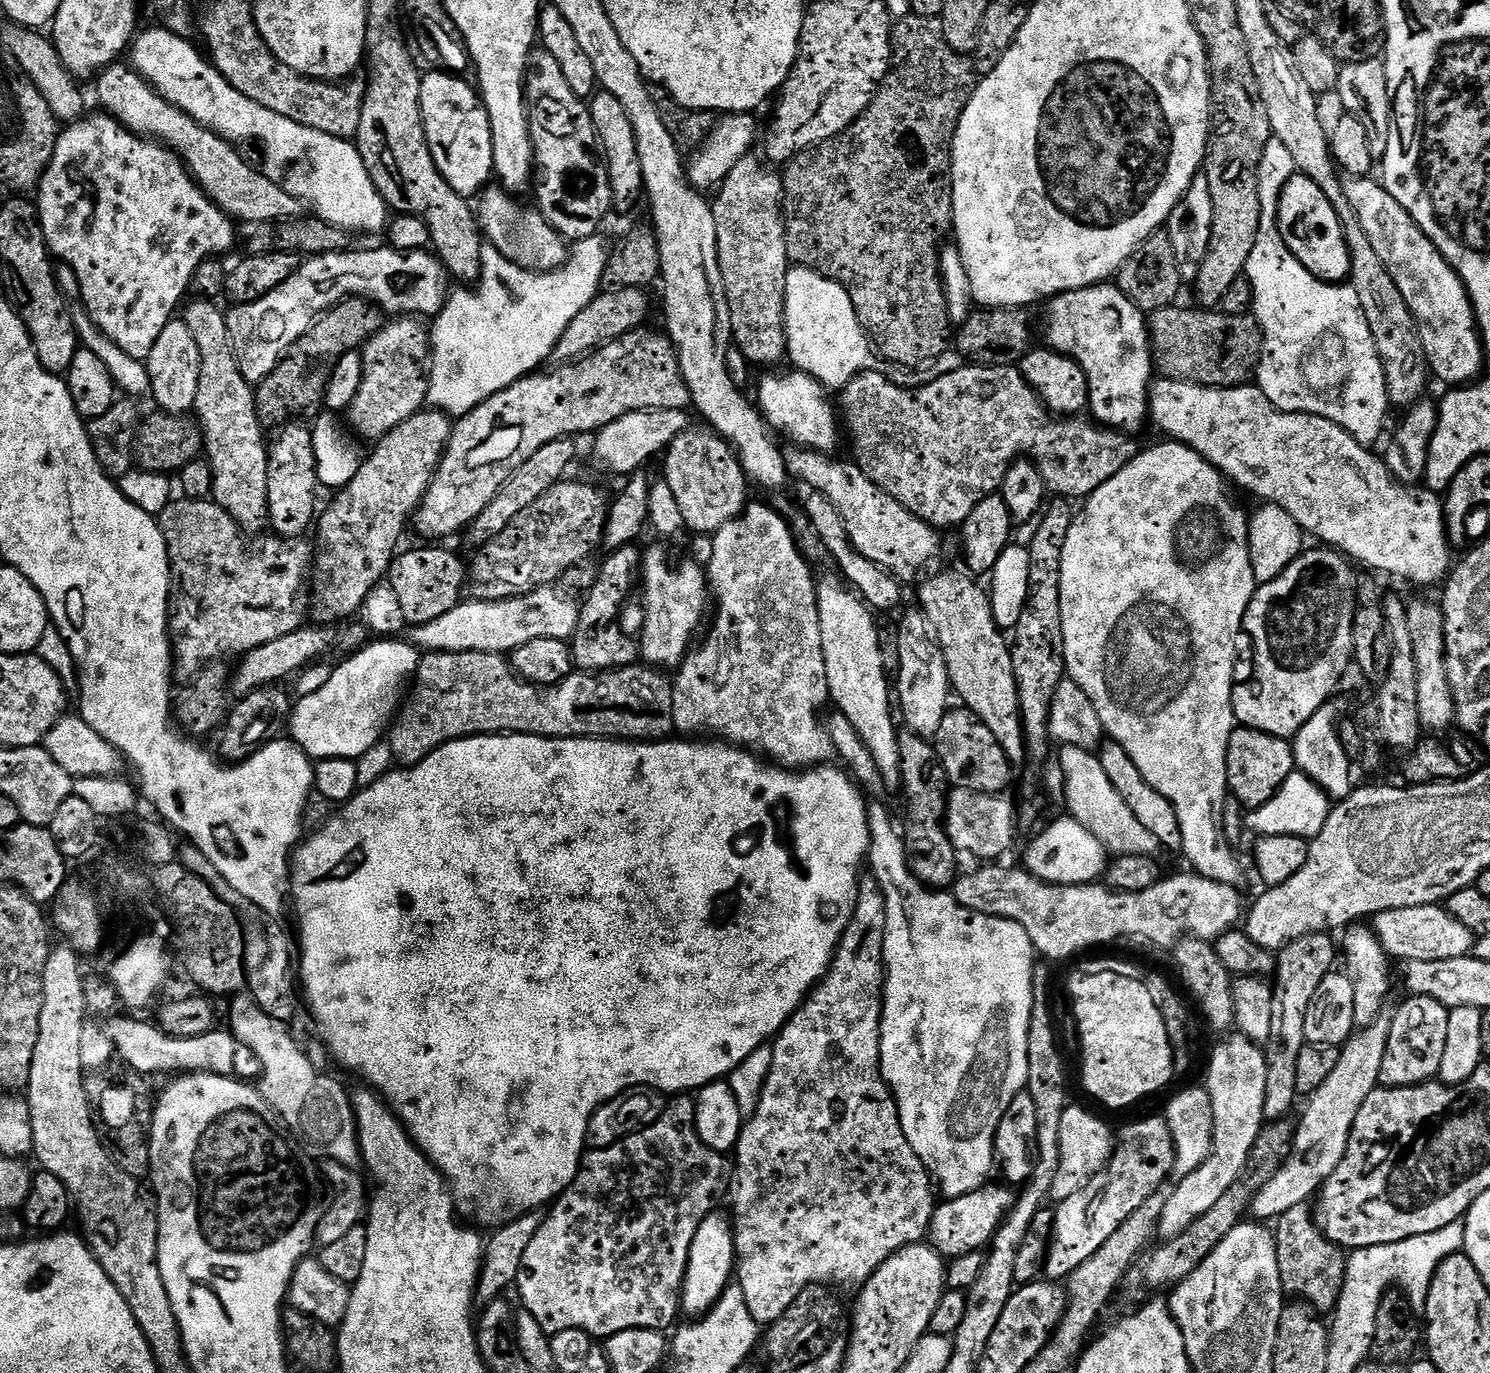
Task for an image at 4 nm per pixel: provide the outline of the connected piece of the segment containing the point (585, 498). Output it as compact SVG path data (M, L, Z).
M565 478L560 483L550 486L550 490L546 490L546 494L542 494L542 498L538 498L538 502L534 502L531 506L526 506L526 510L522 510L522 514L518 514L518 518L514 518L514 522L510 522L510 526L506 526L506 530L502 530L502 534L498 534L498 538L494 538L483 548L475 553L476 556L470 560L470 567L466 572L466 588L473 600L509 600L514 596L525 596L528 592L534 592L538 588L552 586L559 581L562 574L566 574L566 570L570 570L570 566L574 566L574 562L582 562L582 558L592 556L595 548L598 549L604 543L604 527L608 521L608 511L610 509L609 497L604 497L598 489L592 484L579 484L573 478Z

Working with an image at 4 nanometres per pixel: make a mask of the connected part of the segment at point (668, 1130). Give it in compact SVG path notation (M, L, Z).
M680 1094L675 1097L676 1100L665 1107L663 1114L655 1120L650 1126L641 1128L639 1132L629 1132L628 1135L620 1137L619 1140L613 1142L610 1146L605 1148L593 1148L591 1150L585 1151L581 1162L580 1170L576 1173L576 1177L572 1180L572 1185L561 1192L559 1196L556 1197L554 1203L547 1209L546 1215L544 1216L544 1221L542 1226L538 1226L538 1234L534 1234L534 1238L530 1241L530 1246L526 1249L526 1254L522 1254L522 1270L518 1270L518 1278L516 1279L515 1287L520 1288L520 1300L522 1303L523 1311L534 1314L534 1318L538 1321L538 1326L542 1326L542 1330L548 1333L549 1337L553 1337L559 1334L562 1330L586 1330L589 1332L593 1338L607 1338L618 1334L622 1330L634 1330L635 1328L654 1328L657 1330L668 1330L677 1323L676 1311L679 1313L682 1308L682 1289L684 1286L684 1275L686 1274L686 1266L688 1265L688 1259L690 1258L690 1246L694 1242L694 1234L698 1234L698 1226L702 1226L704 1219L712 1212L717 1211L718 1204L716 1200L720 1200L729 1195L730 1185L732 1182L732 1177L734 1175L733 1169L730 1167L726 1161L725 1153L715 1152L710 1146L706 1146L702 1142L702 1138L696 1133L696 1102L691 1095Z

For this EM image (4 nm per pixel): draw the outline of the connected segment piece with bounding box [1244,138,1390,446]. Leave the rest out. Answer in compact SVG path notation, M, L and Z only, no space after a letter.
M1275 138L1266 142L1266 150L1258 166L1260 233L1244 267L1254 290L1251 315L1256 317L1260 331L1264 333L1264 349L1254 380L1262 394L1266 394L1278 410L1326 418L1349 432L1359 444L1376 446L1372 444L1378 443L1384 432L1384 419L1388 416L1390 405L1384 363L1376 349L1374 334L1370 334L1370 322L1366 322L1366 314L1362 314L1362 302L1358 302L1358 294L1351 283L1319 280L1313 272L1306 270L1306 266L1302 266L1302 262L1298 262L1296 255L1286 246L1280 226L1276 223L1280 195L1286 182L1295 175L1296 163L1290 150L1286 150L1286 146Z

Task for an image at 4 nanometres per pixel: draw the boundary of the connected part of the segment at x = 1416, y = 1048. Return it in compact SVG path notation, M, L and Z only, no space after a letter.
M1410 995L1392 1016L1390 1038L1380 1067L1379 1083L1385 1088L1405 1088L1439 1077L1442 1050L1446 1050L1446 1022L1450 1009L1432 997Z

